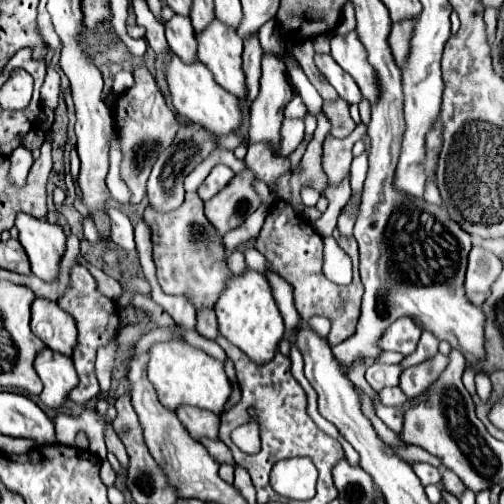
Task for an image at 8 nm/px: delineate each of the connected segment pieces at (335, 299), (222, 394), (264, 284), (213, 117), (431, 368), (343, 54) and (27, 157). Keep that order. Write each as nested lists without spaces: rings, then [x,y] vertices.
[[[277,201],[273,205],[273,209],[269,211],[269,215],[263,223],[263,229],[259,233],[259,239],[257,239],[257,249],[267,257],[267,261],[271,263],[271,269],[293,287],[295,307],[297,307],[297,311],[301,311],[301,318],[305,323],[309,317],[313,316],[313,309],[321,309],[323,315],[331,321],[331,331],[327,337],[329,343],[337,345],[355,333],[359,313],[361,313],[363,283],[359,279],[359,269],[357,269],[357,265],[359,265],[357,241],[353,237],[349,237],[349,239],[341,237],[341,249],[355,263],[355,277],[353,277],[353,283],[347,287],[335,285],[323,275],[323,271],[321,271],[321,257],[323,257],[321,235],[311,227],[311,223],[307,219],[303,219],[301,215],[295,215],[291,205],[285,201]]]
[[[183,339],[153,343],[149,349],[147,373],[149,381],[157,389],[161,403],[169,409],[175,409],[179,405],[193,405],[221,415],[223,405],[231,395],[231,383],[223,371],[223,361],[207,355],[205,351],[189,345]]]
[[[249,269],[243,275],[231,275],[221,297],[215,303],[215,313],[219,319],[219,333],[235,343],[241,351],[245,351],[251,359],[265,363],[265,359],[271,359],[275,355],[285,327],[271,285],[263,273]]]
[[[169,53],[169,61],[165,65],[165,79],[171,91],[171,101],[173,107],[179,115],[187,117],[189,121],[203,125],[205,129],[213,131],[217,137],[225,135],[225,133],[233,133],[239,129],[241,125],[241,109],[237,103],[237,97],[229,91],[225,91],[213,77],[213,73],[201,63],[185,63],[181,59],[177,59],[175,53]]]
[[[437,353],[433,359],[421,363],[421,367],[409,367],[409,371],[401,373],[401,381],[399,381],[401,391],[407,397],[421,395],[431,383],[435,383],[435,379],[439,379],[439,375],[445,371],[447,365],[449,365],[449,357]]]
[[[351,31],[347,35],[333,35],[331,37],[331,57],[347,71],[355,83],[359,85],[361,93],[373,103],[379,97],[377,79],[373,67],[365,59],[365,47],[357,39],[357,33]]]
[[[17,147],[11,155],[9,155],[9,161],[11,161],[11,179],[15,181],[15,185],[21,185],[25,183],[27,179],[27,173],[33,165],[33,155],[29,149],[25,147]]]

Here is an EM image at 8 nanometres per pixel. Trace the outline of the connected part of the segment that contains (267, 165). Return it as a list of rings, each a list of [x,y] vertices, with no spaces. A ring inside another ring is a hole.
[[[249,145],[247,157],[245,157],[247,167],[265,183],[273,183],[277,177],[291,172],[291,163],[289,158],[277,158],[269,147],[265,145]]]

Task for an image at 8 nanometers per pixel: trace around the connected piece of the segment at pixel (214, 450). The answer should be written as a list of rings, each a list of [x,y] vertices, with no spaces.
[[[201,437],[199,439],[199,443],[203,443],[205,445],[205,449],[213,455],[213,457],[217,457],[217,461],[219,463],[235,463],[233,461],[233,457],[231,457],[231,451],[229,451],[229,447],[225,445],[225,443],[221,443],[219,439],[207,439],[207,437]]]

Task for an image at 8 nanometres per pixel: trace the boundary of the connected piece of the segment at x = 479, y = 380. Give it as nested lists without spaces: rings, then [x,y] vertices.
[[[479,372],[475,375],[476,392],[482,401],[487,401],[492,391],[491,381],[486,373]]]

